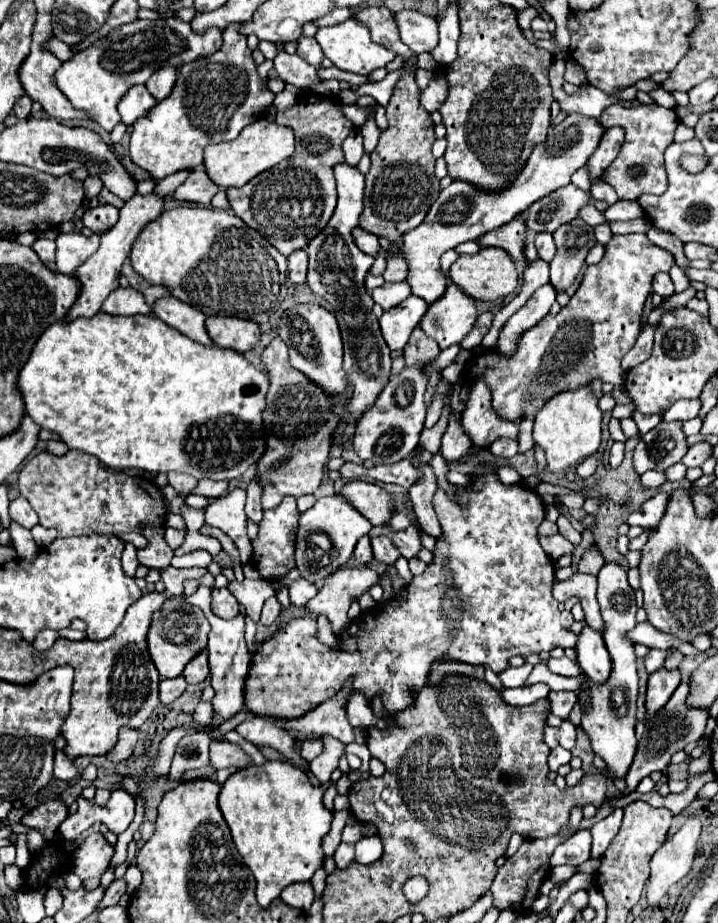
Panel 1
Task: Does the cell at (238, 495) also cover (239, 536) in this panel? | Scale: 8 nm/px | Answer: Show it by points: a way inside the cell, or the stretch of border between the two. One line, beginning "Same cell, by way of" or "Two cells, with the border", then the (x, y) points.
Same cell, by way of (241, 516)

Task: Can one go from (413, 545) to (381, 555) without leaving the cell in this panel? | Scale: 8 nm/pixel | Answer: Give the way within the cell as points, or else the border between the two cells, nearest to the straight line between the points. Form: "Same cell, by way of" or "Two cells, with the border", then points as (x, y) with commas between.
Two cells, with the border (371, 537), (386, 536), (387, 538), (389, 538), (389, 540), (391, 540), (393, 546), (395, 546), (395, 548), (399, 550), (400, 555)

